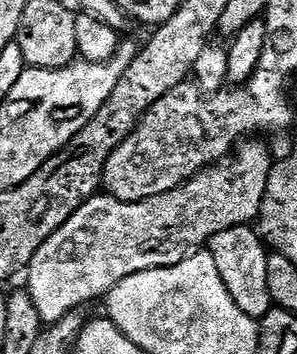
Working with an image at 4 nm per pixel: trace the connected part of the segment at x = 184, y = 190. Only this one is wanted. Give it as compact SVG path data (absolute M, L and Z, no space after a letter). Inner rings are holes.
M255 140L240 141L233 153L223 161L207 167L200 174L194 174L161 196L140 202L122 202L110 196L96 196L72 212L69 220L65 220L65 224L61 224L61 228L57 228L57 232L53 232L53 236L41 244L41 248L37 248L37 256L33 256L31 265L25 271L25 293L33 300L33 308L37 308L39 318L45 324L61 320L70 310L86 307L86 302L94 298L106 299L109 291L121 284L125 276L133 276L142 270L172 266L206 247L211 238L217 236L217 232L251 226L261 212L273 165L272 147L268 143L266 146L263 142L251 141Z

